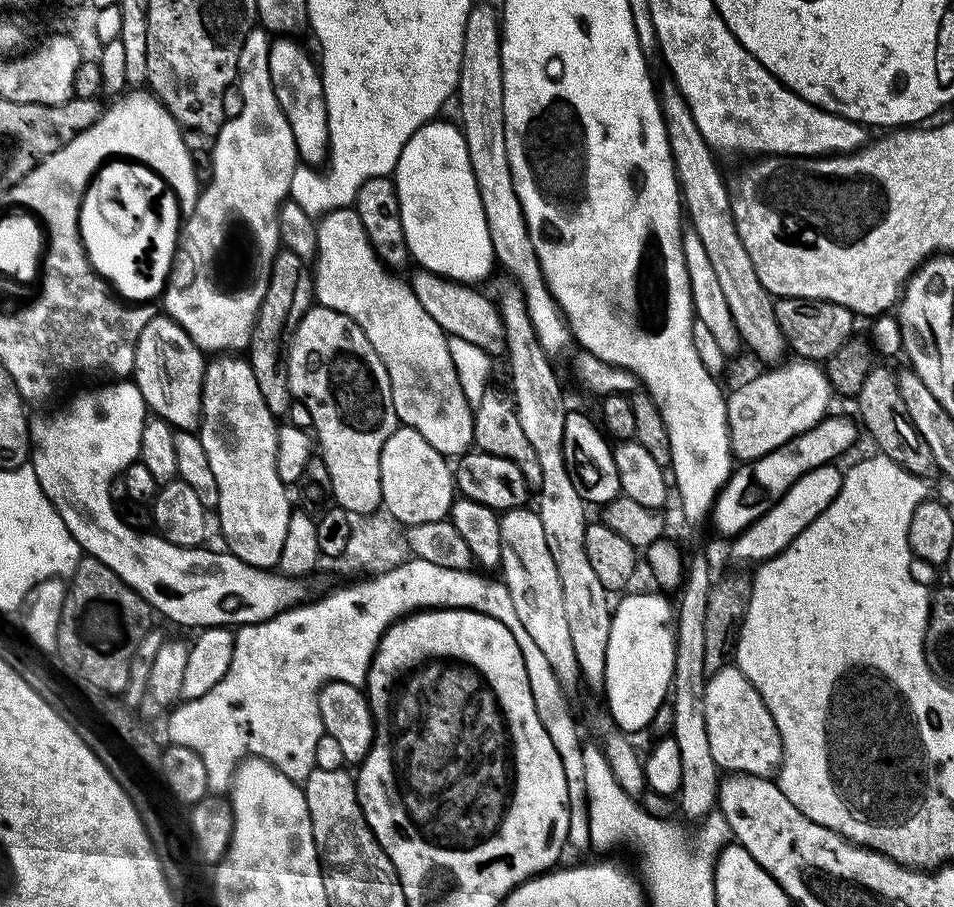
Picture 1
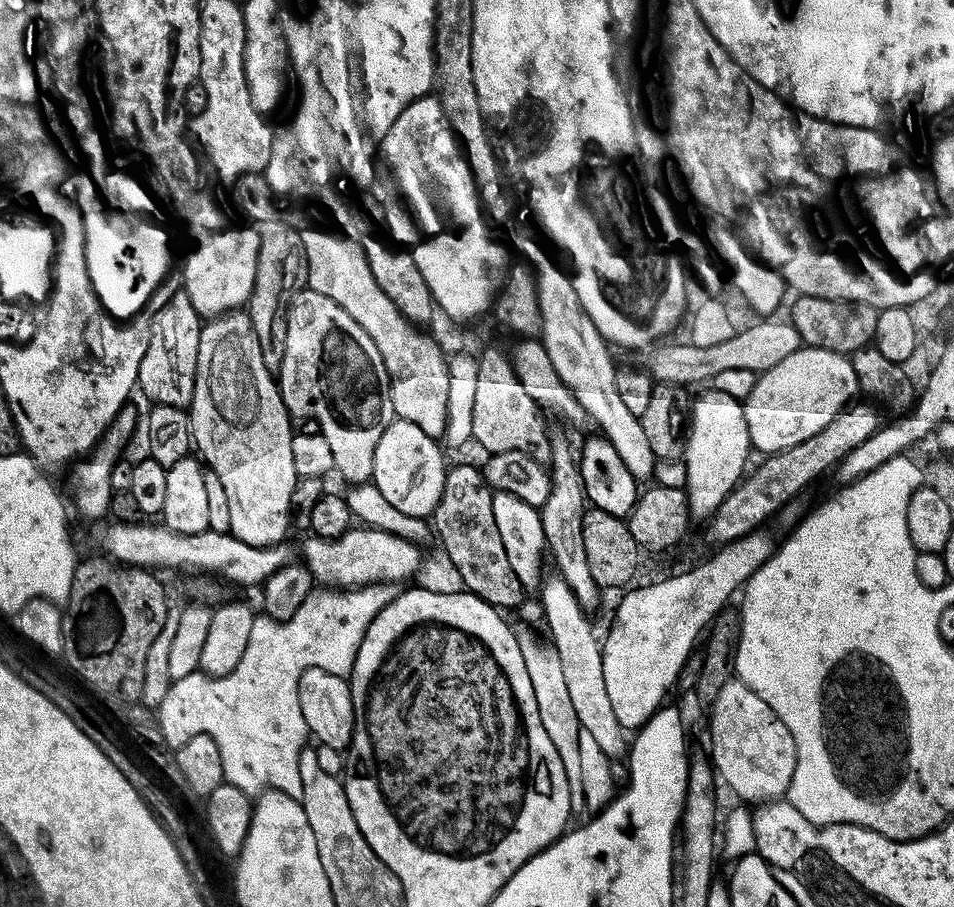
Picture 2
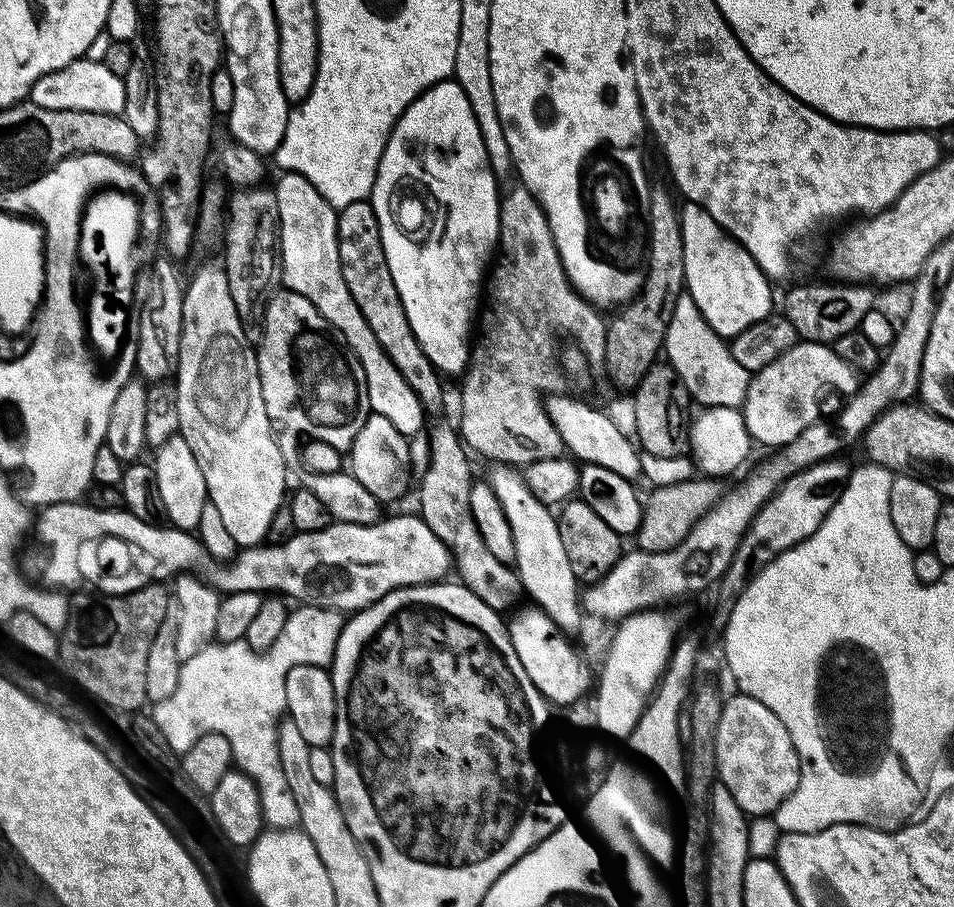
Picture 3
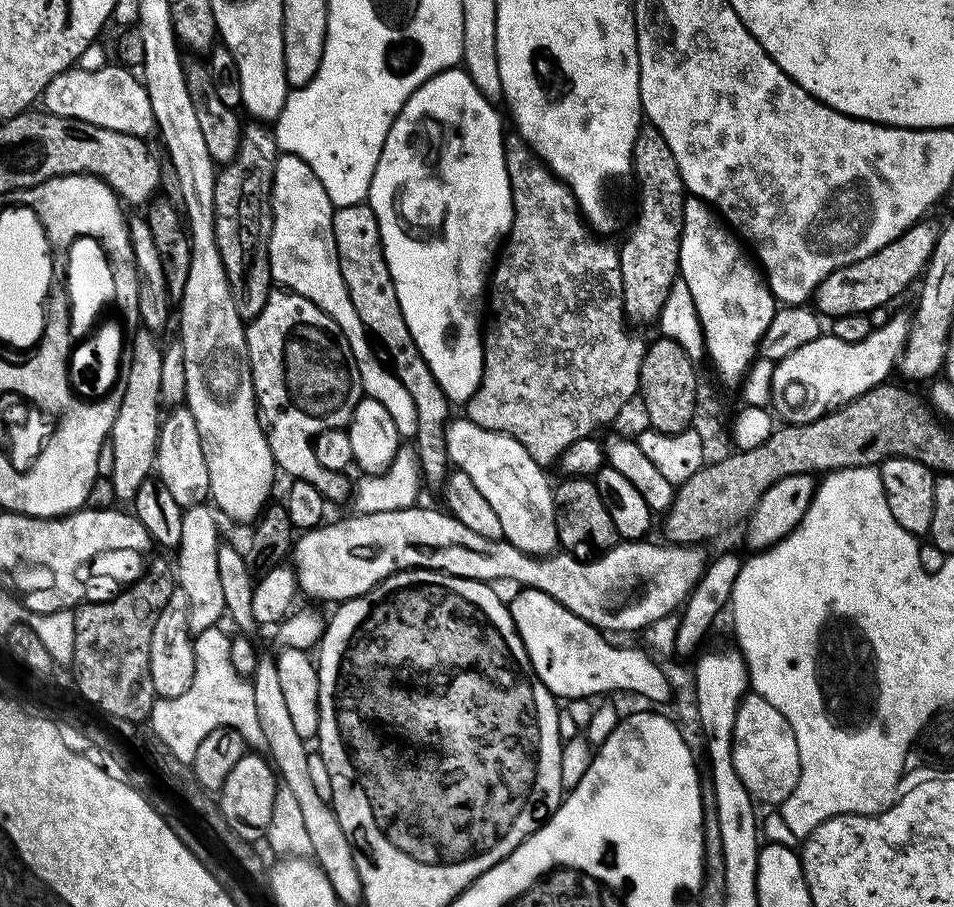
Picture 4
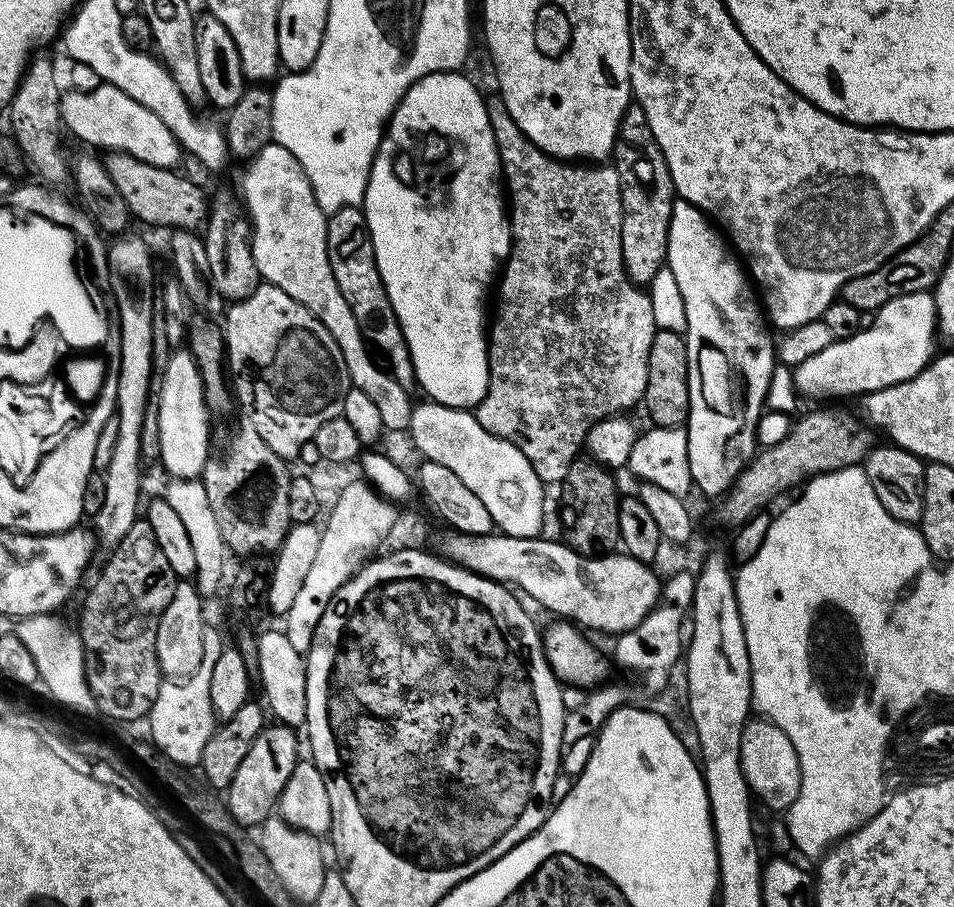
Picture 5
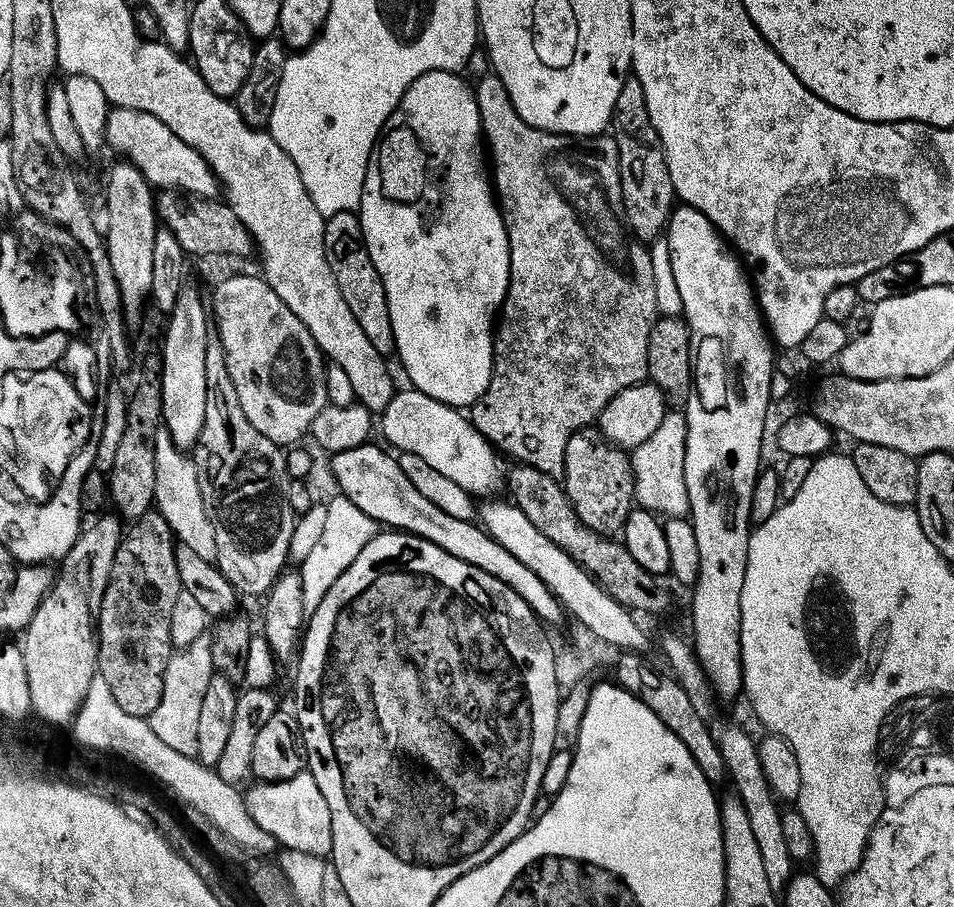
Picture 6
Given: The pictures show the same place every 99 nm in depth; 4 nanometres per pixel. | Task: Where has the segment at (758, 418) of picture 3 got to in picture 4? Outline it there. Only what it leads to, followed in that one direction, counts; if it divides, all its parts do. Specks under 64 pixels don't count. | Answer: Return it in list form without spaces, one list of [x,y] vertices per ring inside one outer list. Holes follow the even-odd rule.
[[[907,315],[892,316],[881,328],[873,327],[864,341],[844,342],[831,334],[821,334],[775,361],[771,399],[776,402],[775,411],[778,416],[780,411],[781,421],[809,424],[885,383],[891,377],[888,375],[897,371],[909,327]]]

